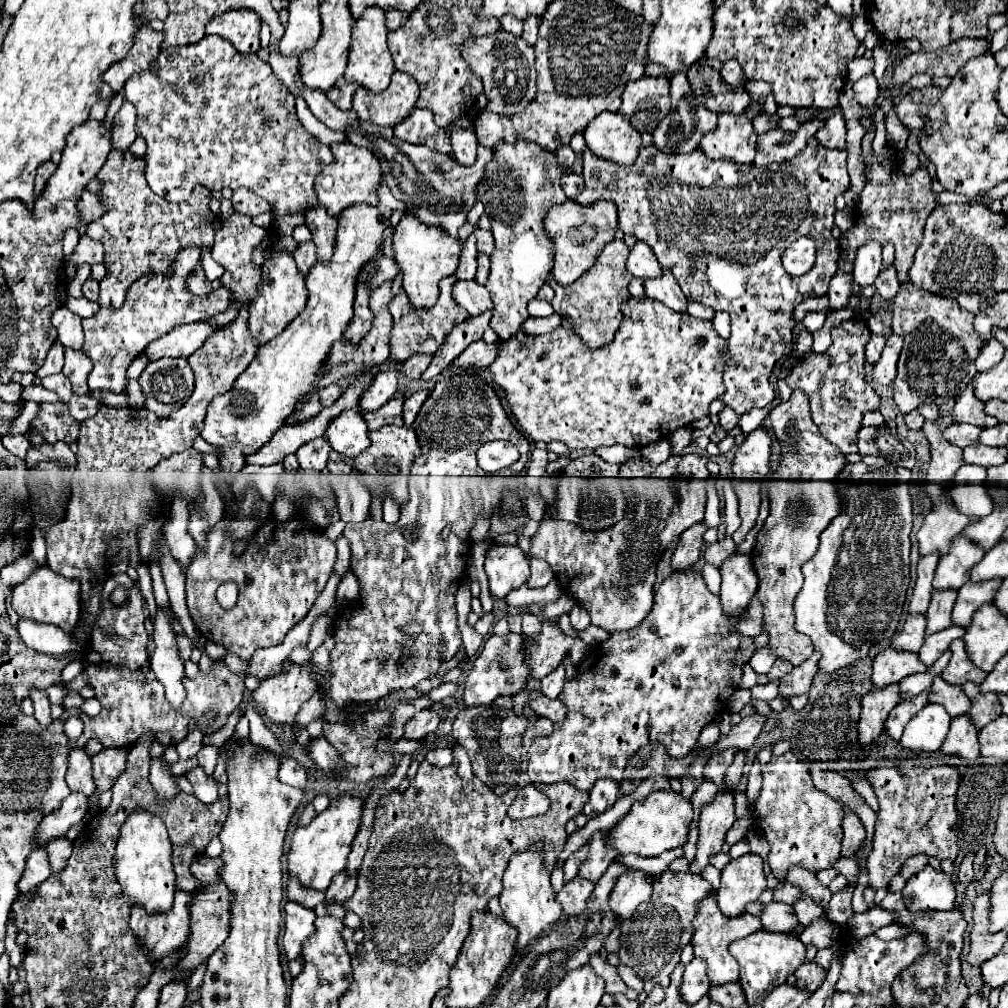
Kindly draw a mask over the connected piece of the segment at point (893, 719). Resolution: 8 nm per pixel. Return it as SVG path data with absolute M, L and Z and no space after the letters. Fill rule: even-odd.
M928 692L918 694L918 696L914 696L914 698L908 698L908 700L902 700L902 702L890 712L890 718L888 718L886 724L884 724L888 736L898 742L900 736L902 736L902 732L904 732L904 728L906 728L906 724L924 708L926 702L928 702Z

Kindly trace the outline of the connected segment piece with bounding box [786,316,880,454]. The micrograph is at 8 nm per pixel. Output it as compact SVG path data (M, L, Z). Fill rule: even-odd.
M858 316L842 322L832 330L832 346L824 354L808 352L806 360L786 378L788 386L802 388L808 394L814 424L828 442L842 450L842 454L858 452L856 434L860 430L860 420L864 412L880 408L878 394L864 382L864 346L868 338L870 330L868 326L860 324Z

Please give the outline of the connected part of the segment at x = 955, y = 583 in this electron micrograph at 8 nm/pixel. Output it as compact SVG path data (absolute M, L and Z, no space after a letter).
M962 534L954 538L950 552L940 558L932 588L936 590L960 590L964 582L970 580L970 570L974 564L978 564L984 556L984 550L970 540L966 540Z

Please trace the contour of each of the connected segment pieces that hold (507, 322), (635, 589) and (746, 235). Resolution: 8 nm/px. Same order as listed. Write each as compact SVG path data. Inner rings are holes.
M532 142L496 144L492 160L484 168L484 180L476 184L476 198L490 214L494 252L490 254L490 276L486 288L492 296L494 310L490 328L502 338L512 338L528 318L528 302L538 294L540 286L552 270L552 240L544 230L544 214L554 204L568 198L560 188L564 168L558 166L556 154Z
M636 452L620 464L620 476L624 476L622 492L626 500L632 496L636 498L634 518L622 518L616 522L616 526L598 532L580 530L566 520L544 518L538 526L538 532L532 536L526 558L546 560L554 570L562 590L590 612L594 626L600 626L606 632L636 628L652 610L656 566L664 550L676 542L684 530L696 522L702 522L704 518L706 480L680 478L710 478L706 460L708 458L700 454L684 454L670 456L666 462L650 466L650 462L646 462L642 454ZM690 482L696 482L696 502L678 502L678 494L688 492ZM614 544L618 544L618 548L614 548ZM630 554L634 554L634 558L625 558Z
M810 138L810 140L808 140L808 146L806 146L796 158L786 160L786 162L782 162L782 164L770 164L770 166L766 166L766 168L736 166L734 162L712 160L712 158L708 158L700 148L698 148L696 152L692 152L692 154L664 154L664 152L656 150L654 144L644 146L632 166L616 166L614 162L604 162L602 158L596 158L588 148L584 150L582 158L584 158L584 182L586 182L586 188L584 188L584 192L576 198L576 202L580 202L580 204L592 204L592 202L596 202L596 200L612 200L612 202L616 202L616 206L618 206L618 224L620 224L620 230L622 230L624 234L634 234L638 240L646 242L646 244L652 248L652 252L654 252L656 260L660 262L660 266L666 268L666 270L670 270L670 272L676 276L676 280L678 280L678 284L680 284L680 288L682 288L682 292L686 294L688 300L700 302L700 304L710 306L710 308L714 308L714 310L726 310L726 312L732 316L732 336L730 336L730 340L728 340L728 354L730 354L730 360L728 360L726 372L724 372L726 392L724 392L724 396L722 396L722 400L726 402L726 406L734 408L736 414L746 414L746 412L750 412L752 408L766 408L766 406L774 400L774 396L776 396L776 394L774 394L774 388L770 386L770 374L772 374L772 370L774 370L774 366L776 366L776 362L778 362L780 358L786 358L786 356L790 356L790 354L794 352L794 346L792 346L792 340L794 340L794 334L792 334L792 332L794 332L794 328L796 328L796 322L794 322L794 318L792 318L794 308L796 308L802 300L806 300L806 298L810 298L810 296L824 296L824 294L828 292L828 284L830 284L832 276L838 272L840 244L838 244L838 240L832 238L830 230L832 230L832 226L834 226L834 212L836 212L834 198L836 198L838 194L842 194L842 192L848 190L846 152L844 152L844 150L830 150L830 148L824 148L824 146L820 146L814 138ZM800 236L810 236L810 238L818 240L820 248L818 248L818 258L816 258L814 268L812 268L808 274L800 276L800 278L792 278L792 276L786 274L786 270L782 268L780 256L782 256L782 252L784 252L796 238L800 238Z

